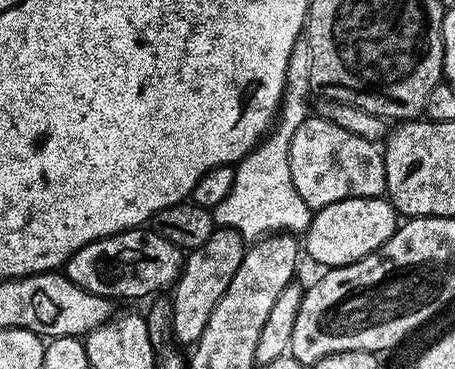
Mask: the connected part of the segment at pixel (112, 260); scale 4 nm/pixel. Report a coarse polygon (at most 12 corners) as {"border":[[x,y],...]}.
{"border":[[147,227],[74,250],[62,271],[113,302],[179,280],[182,252]]}

